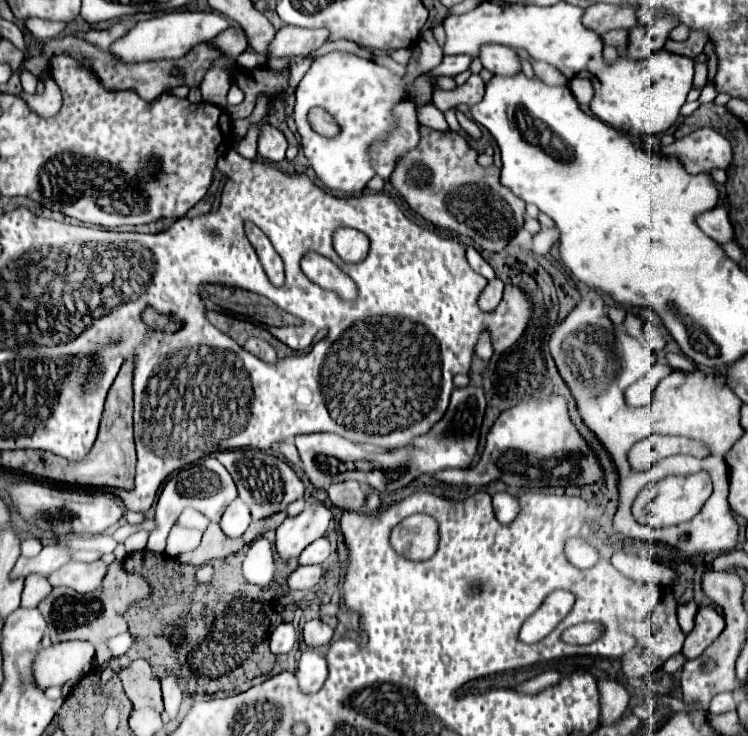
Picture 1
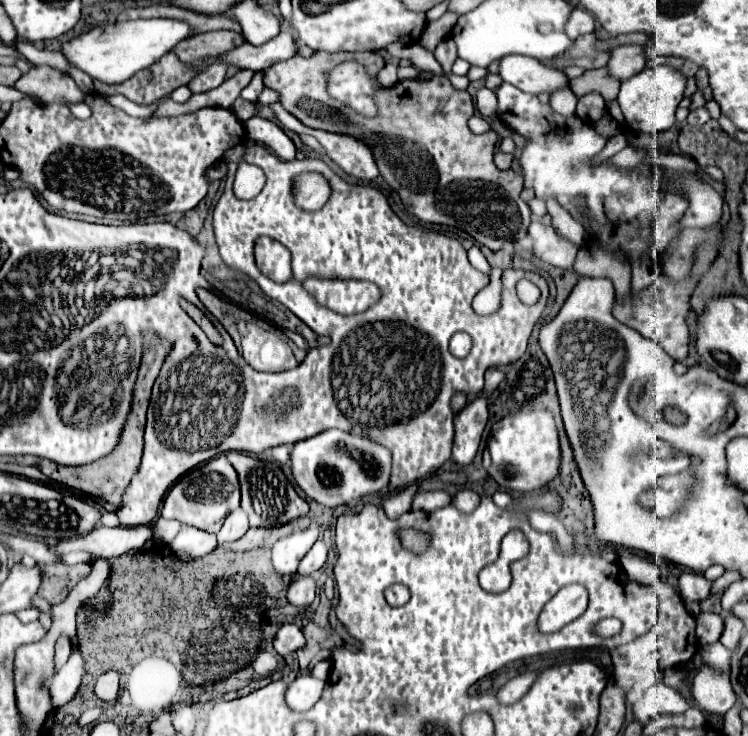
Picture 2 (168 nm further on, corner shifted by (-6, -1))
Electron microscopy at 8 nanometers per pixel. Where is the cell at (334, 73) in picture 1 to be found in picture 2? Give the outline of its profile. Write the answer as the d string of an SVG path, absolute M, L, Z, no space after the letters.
M344 62L330 72L328 92L336 96L336 100L348 104L350 108L362 112L364 116L374 116L376 106L372 100L374 84L368 80L368 74L358 62Z

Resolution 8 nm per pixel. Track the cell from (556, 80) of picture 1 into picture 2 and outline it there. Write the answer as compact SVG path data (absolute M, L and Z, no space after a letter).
M560 90L550 96L550 106L554 108L554 112L558 112L566 118L576 116L576 102L578 102L578 98L574 96L572 90Z

